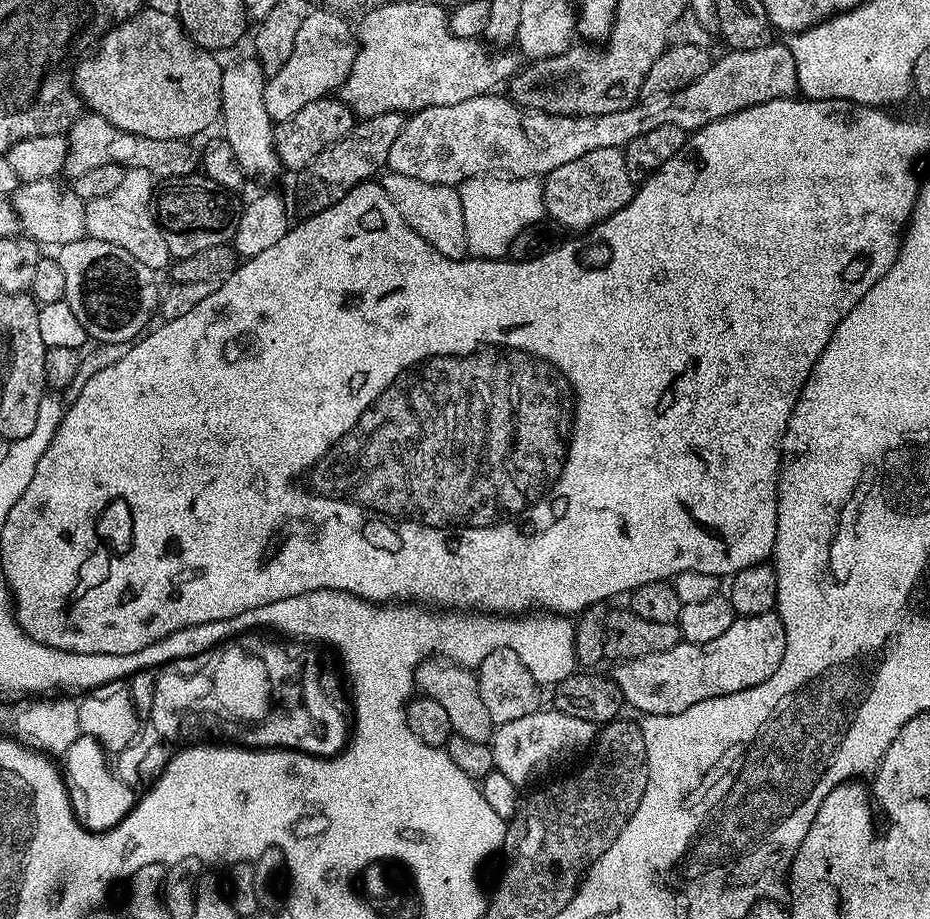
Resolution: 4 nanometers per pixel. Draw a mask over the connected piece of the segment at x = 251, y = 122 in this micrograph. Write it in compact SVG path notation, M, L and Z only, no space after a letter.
M248 58L232 67L228 66L222 78L221 119L224 138L230 142L234 152L268 152L268 160L277 160L273 146L274 121L266 111L266 74L254 58Z

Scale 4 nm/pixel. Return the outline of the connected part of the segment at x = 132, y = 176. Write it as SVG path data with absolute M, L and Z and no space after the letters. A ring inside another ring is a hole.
M127 169L122 182L111 194L85 203L84 213L86 233L91 239L122 246L122 250L126 250L126 254L134 254L134 258L138 258L142 266L150 266L154 270L169 267L166 238L162 238L162 230L154 215L154 178L146 170Z

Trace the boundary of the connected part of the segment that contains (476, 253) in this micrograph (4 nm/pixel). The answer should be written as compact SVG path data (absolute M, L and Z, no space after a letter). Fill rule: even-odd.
M503 174L475 176L458 188L462 198L462 214L466 222L468 256L477 260L498 260L512 251L514 238L531 224L545 219L544 185L530 176L509 178Z

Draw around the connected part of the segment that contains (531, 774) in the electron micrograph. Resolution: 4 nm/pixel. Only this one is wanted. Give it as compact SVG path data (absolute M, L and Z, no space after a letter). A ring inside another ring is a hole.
M555 710L526 714L526 718L506 722L493 731L490 743L496 763L495 771L506 774L510 782L524 786L527 780L542 775L551 764L558 763L563 756L568 756L579 748L587 749L597 735L597 725L586 722L582 718L570 718L570 714L562 714Z

